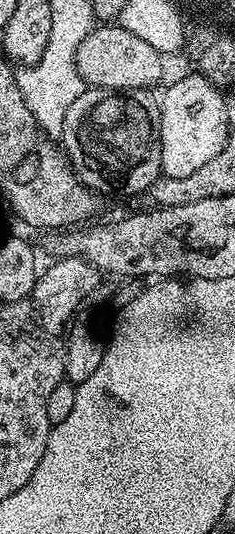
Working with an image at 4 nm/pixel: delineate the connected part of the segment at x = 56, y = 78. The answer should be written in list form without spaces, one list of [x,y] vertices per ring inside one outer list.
[[[60,25],[58,38],[54,41],[48,39],[48,47],[44,47],[44,55],[40,55],[38,63],[23,68],[17,74],[24,103],[28,103],[28,111],[32,111],[35,121],[38,122],[38,128],[43,134],[54,135],[61,130],[68,107],[72,107],[72,103],[76,103],[76,99],[82,94],[84,82],[74,62],[77,50],[78,39],[74,34],[74,26]]]

